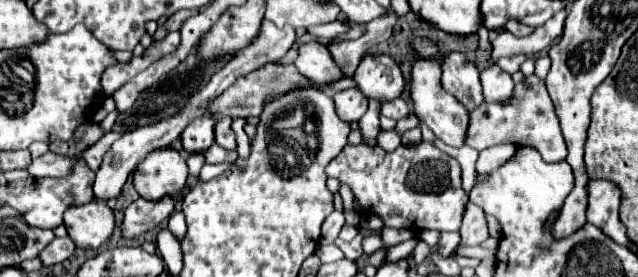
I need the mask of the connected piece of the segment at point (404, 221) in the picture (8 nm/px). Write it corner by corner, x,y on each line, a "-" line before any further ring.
429,142
399,146
393,152
385,152
379,146
369,148
367,144
345,146
329,162
325,172
327,176
349,184
355,198
361,202
361,208
377,214
383,224
391,228
459,232
469,202
469,196
461,186
461,168
457,160

